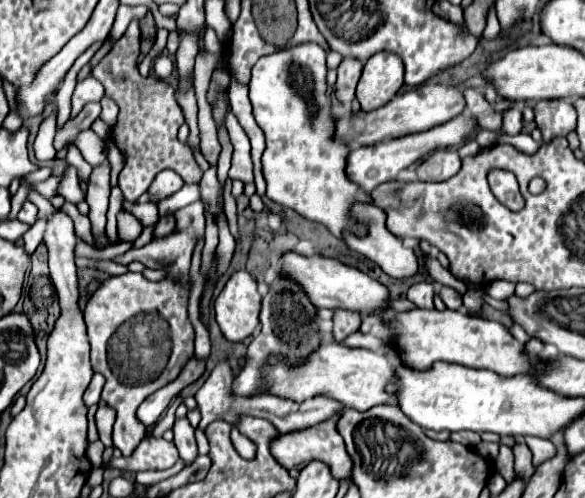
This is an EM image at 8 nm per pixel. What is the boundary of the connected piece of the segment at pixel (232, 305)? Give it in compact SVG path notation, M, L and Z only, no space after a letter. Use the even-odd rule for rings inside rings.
M236 271L214 303L216 321L224 337L228 341L242 341L250 337L260 323L260 307L262 297L256 281L248 271Z

